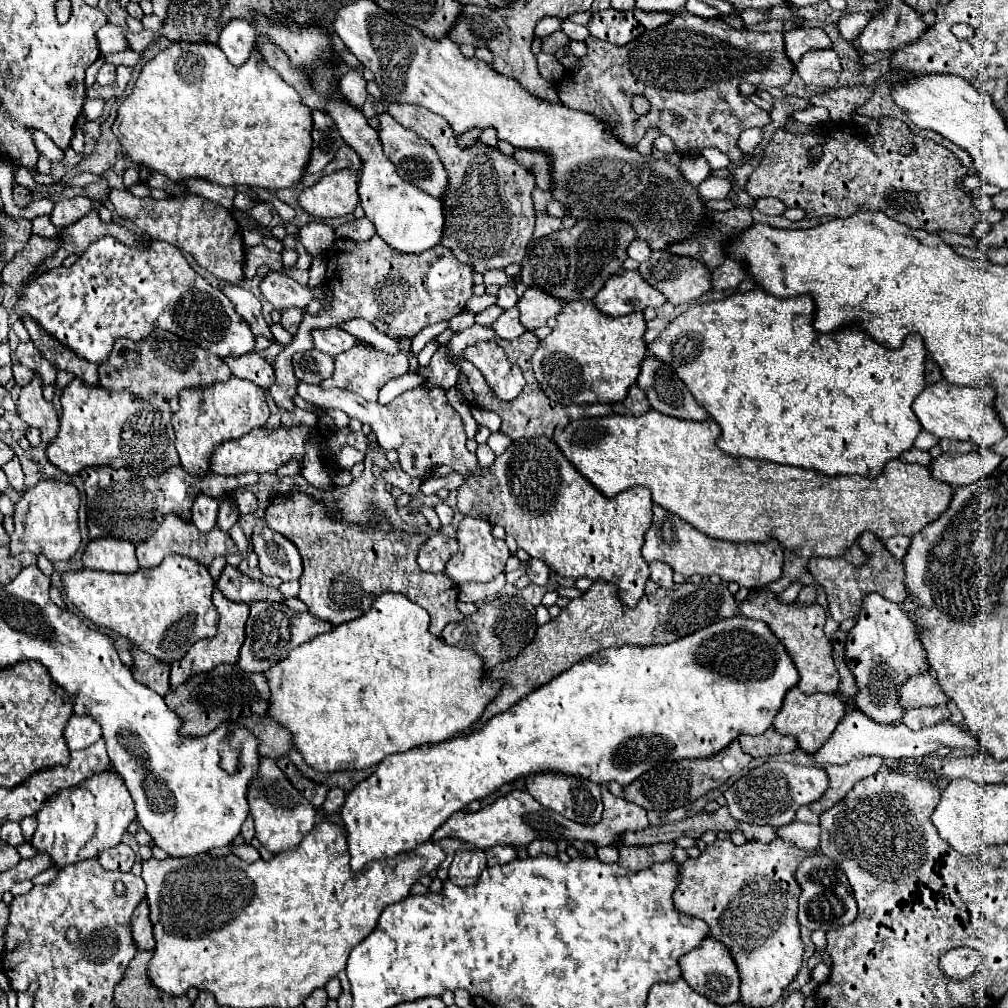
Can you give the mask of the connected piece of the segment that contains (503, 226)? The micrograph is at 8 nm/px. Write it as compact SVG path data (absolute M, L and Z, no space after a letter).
M392 103L388 113L406 129L412 129L418 137L426 139L444 163L448 191L440 197L446 211L442 245L450 249L458 261L470 265L480 275L490 269L506 269L512 263L520 263L534 231L534 207L530 199L534 177L522 169L514 157L506 157L480 141L472 149L460 149L450 125L424 107Z

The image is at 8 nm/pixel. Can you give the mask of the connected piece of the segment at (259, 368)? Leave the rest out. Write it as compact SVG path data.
M244 353L242 357L224 357L224 363L240 379L248 379L260 387L270 387L274 381L272 365L258 353Z

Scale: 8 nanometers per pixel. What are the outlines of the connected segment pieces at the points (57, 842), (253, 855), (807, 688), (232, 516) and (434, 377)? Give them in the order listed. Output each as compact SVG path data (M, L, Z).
M104 771L94 775L90 781L84 781L62 791L54 799L48 799L38 811L36 819L38 829L30 845L38 853L46 853L52 859L52 865L60 869L84 859L98 857L100 851L118 845L128 825L136 819L136 809L120 775Z
M230 845L231 852L244 860L247 863L253 863L260 858L260 854L257 849L251 845L234 846Z
M754 589L754 591L750 591L748 599L742 603L740 611L742 611L742 615L746 615L750 619L758 619L758 621L768 623L770 629L774 631L774 635L784 643L784 647L788 649L788 653L794 659L796 669L800 673L798 689L804 695L836 693L838 691L840 675L838 675L834 659L832 659L832 643L822 631L822 627L826 623L826 611L822 607L816 607L816 605L806 605L806 607L782 605L776 601L774 593L764 591L764 589Z
M220 501L220 511L218 511L218 529L228 531L234 523L238 521L238 509L232 501Z
M438 347L438 351L432 355L432 359L426 367L418 365L418 375L424 377L422 387L440 387L440 389L448 391L448 389L452 389L452 385L458 379L458 367L454 363L450 363L450 359L446 355L446 347Z

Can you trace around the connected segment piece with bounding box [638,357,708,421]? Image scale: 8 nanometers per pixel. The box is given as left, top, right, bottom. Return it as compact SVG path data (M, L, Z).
M646 357L642 361L642 371L638 375L638 387L646 393L652 409L690 421L706 421L708 413L698 405L686 385L666 367L662 361L654 361L654 357Z

